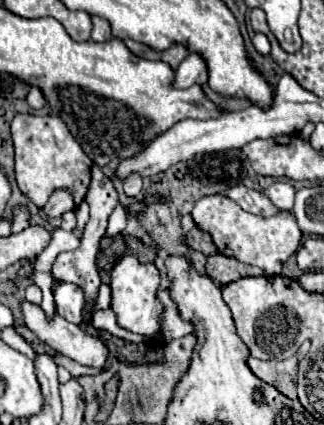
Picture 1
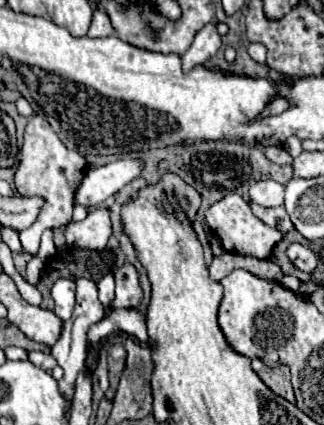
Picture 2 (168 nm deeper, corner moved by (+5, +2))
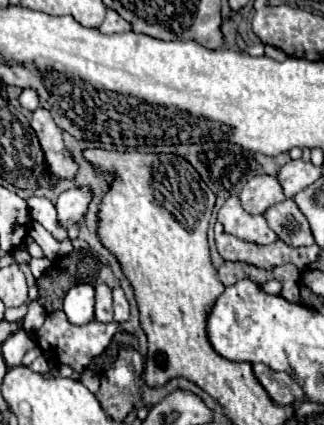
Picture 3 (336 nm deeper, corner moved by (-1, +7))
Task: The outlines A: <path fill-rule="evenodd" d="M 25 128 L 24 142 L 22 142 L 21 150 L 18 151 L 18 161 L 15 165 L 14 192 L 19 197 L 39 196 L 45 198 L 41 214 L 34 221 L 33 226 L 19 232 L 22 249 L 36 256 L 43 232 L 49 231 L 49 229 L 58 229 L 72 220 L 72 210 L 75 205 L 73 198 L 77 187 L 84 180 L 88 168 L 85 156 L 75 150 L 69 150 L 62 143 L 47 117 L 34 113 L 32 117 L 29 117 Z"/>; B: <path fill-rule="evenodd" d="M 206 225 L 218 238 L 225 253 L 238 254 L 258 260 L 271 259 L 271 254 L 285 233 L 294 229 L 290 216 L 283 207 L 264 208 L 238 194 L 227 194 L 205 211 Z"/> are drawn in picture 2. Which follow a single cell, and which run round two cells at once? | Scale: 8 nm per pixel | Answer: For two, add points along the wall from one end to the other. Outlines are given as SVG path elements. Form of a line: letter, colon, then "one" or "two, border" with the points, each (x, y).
A: one
B: two, border (248, 200), (246, 203), (255, 215), (266, 224), (276, 227), (284, 233)

